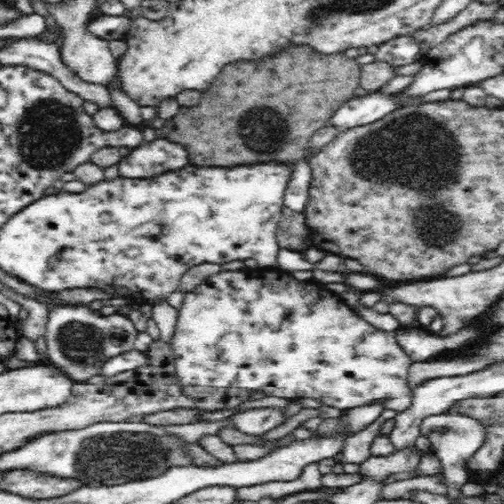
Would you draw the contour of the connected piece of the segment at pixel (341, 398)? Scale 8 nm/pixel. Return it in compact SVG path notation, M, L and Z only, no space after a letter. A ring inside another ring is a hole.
M239 265L237 267L226 267L218 274L206 277L192 292L185 293L180 310L178 328L174 332L170 344L174 351L174 374L171 382L180 386L198 387L244 387L253 391L262 391L267 395L280 396L289 400L301 397L312 397L324 402L329 406L341 410L353 409L370 404L382 404L383 408L404 410L412 402L412 383L410 383L410 372L413 368L412 357L408 356L405 348L398 343L394 333L380 332L361 316L350 312L330 290L326 290L322 284L314 284L314 280L294 280L294 276L286 276L284 270L279 266L259 266L247 268Z

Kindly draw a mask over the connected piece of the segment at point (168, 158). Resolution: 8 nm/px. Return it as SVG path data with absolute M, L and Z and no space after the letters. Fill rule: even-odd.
M166 138L156 139L118 163L120 177L146 179L180 169L189 164L186 152L182 145Z

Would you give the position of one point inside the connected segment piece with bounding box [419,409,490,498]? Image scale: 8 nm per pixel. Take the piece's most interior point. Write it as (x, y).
(454, 437)

